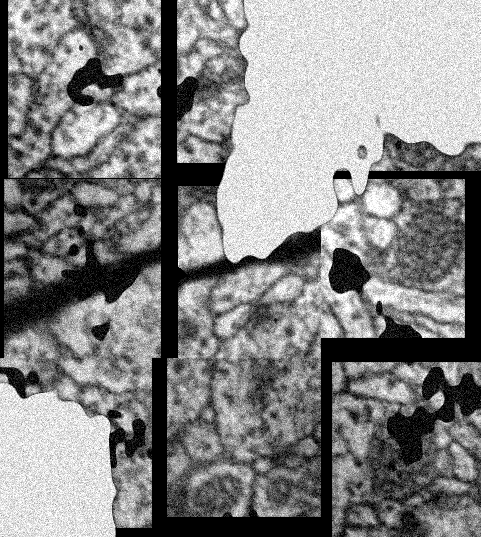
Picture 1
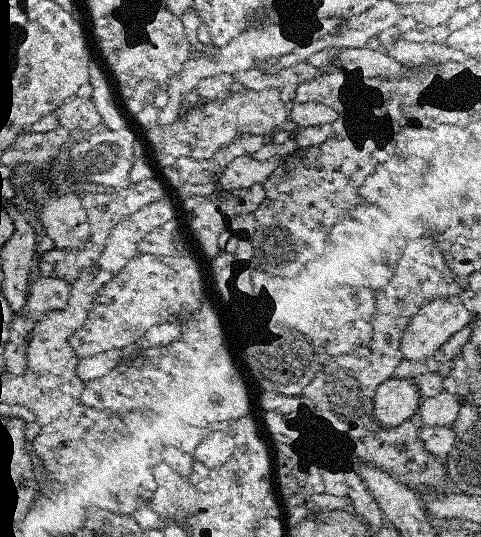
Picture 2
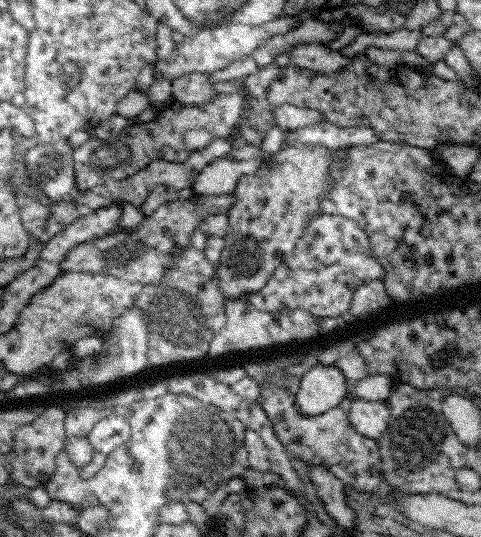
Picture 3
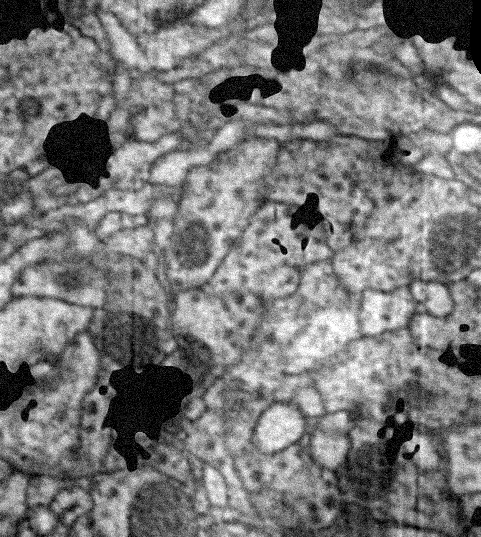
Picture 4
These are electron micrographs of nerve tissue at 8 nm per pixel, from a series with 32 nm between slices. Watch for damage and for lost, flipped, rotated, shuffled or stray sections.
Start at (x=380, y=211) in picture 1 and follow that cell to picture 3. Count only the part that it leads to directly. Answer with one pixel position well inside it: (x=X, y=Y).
(x=373, y=388)

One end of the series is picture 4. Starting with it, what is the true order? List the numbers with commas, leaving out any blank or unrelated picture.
4, 3, 2, 1

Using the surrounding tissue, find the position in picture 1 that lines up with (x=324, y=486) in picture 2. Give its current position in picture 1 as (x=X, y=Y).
(x=453, y=469)

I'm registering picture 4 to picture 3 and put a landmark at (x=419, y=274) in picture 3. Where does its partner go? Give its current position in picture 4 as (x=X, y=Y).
(x=367, y=254)

